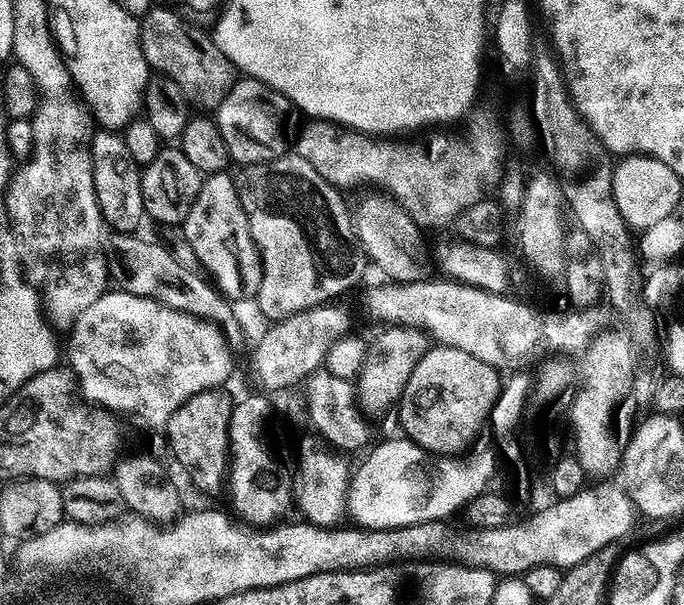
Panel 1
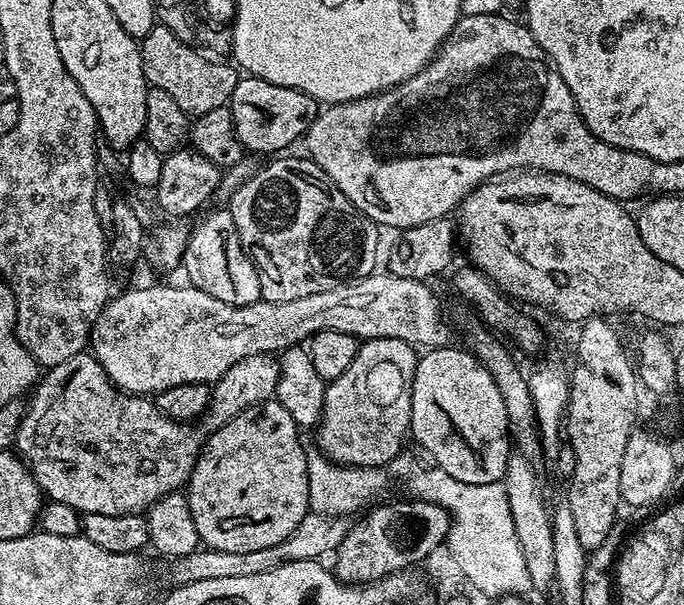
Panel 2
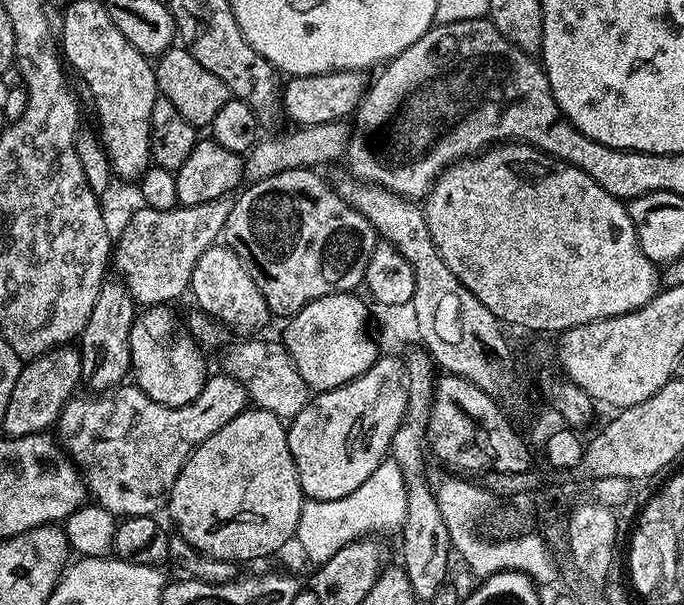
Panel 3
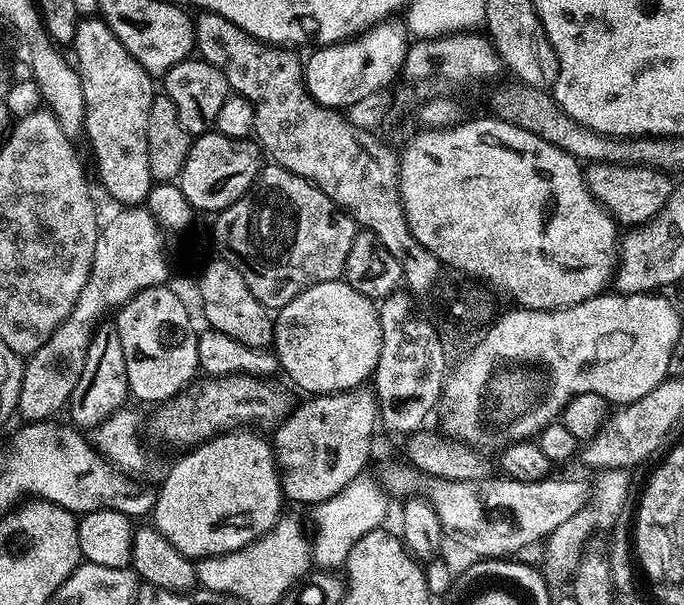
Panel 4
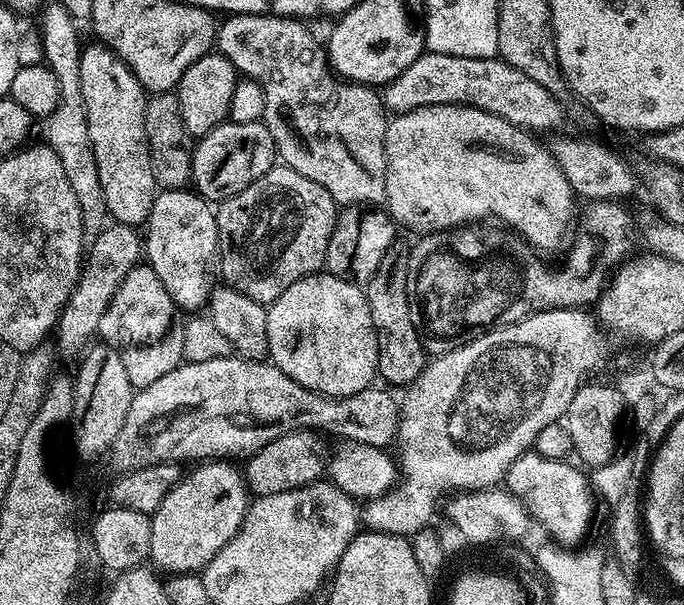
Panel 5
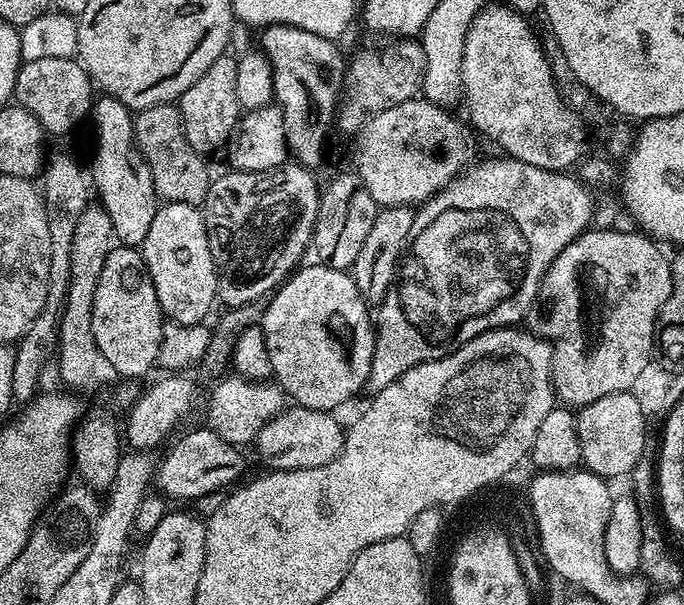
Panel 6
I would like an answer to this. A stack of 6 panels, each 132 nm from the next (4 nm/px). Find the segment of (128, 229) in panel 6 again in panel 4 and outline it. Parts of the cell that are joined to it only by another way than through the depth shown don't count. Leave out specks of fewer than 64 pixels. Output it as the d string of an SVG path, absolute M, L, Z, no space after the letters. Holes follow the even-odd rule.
M81 19L70 48L76 51L74 67L80 73L85 96L83 135L92 143L96 172L100 175L99 187L108 192L117 205L143 205L154 183L146 142L154 95L153 77L130 55L126 46L118 42L114 30L110 30L103 19Z

